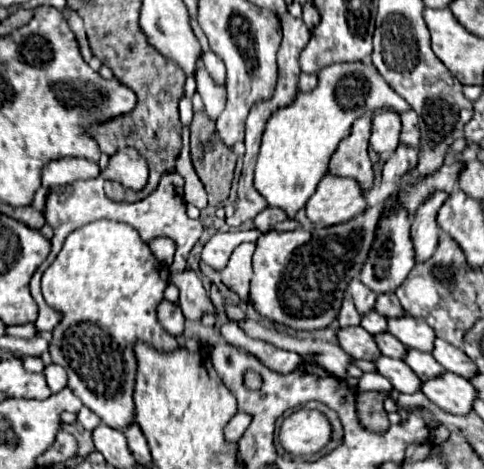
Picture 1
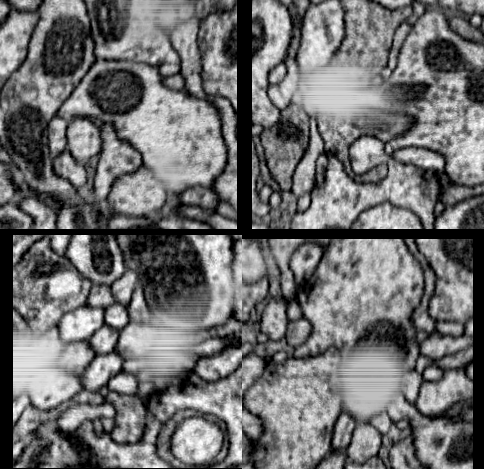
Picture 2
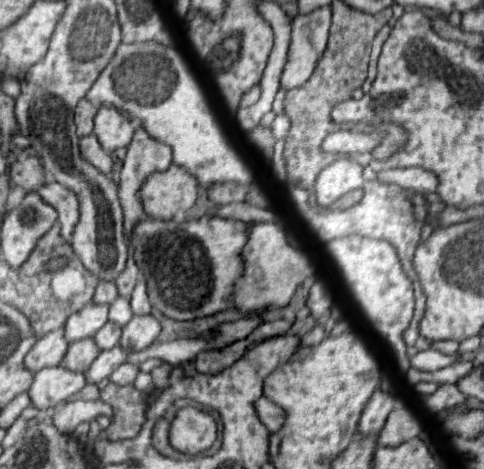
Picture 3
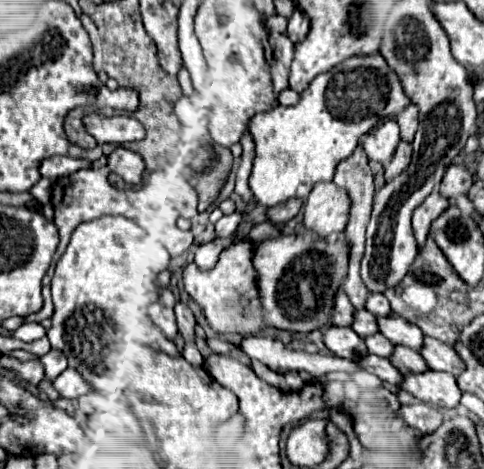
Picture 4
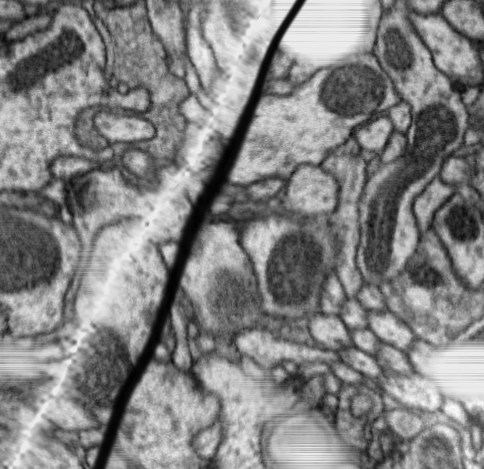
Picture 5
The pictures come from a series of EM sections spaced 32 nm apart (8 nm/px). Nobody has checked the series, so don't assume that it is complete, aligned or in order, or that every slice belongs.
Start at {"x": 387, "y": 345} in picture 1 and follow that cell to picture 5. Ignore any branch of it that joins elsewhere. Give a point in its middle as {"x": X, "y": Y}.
{"x": 364, "y": 340}

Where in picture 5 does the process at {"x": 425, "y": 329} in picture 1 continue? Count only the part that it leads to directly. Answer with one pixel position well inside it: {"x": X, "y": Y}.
{"x": 387, "y": 327}

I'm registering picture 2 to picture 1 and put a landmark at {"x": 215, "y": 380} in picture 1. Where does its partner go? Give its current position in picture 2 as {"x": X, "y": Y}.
{"x": 261, "y": 381}

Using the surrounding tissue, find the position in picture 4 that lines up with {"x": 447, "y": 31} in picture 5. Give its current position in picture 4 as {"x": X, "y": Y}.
{"x": 466, "y": 17}

